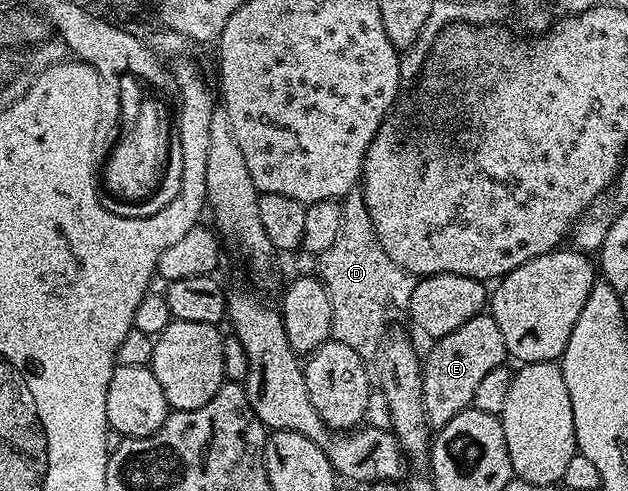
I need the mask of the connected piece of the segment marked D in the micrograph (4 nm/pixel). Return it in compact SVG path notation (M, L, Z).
M363 187L351 188L343 196L342 203L342 230L338 234L338 242L315 257L314 272L326 286L326 294L330 294L331 339L346 342L346 346L350 346L350 350L359 356L371 358L381 351L389 335L388 323L396 308L407 309L417 277L397 266L382 250L372 225L370 210L364 201Z

